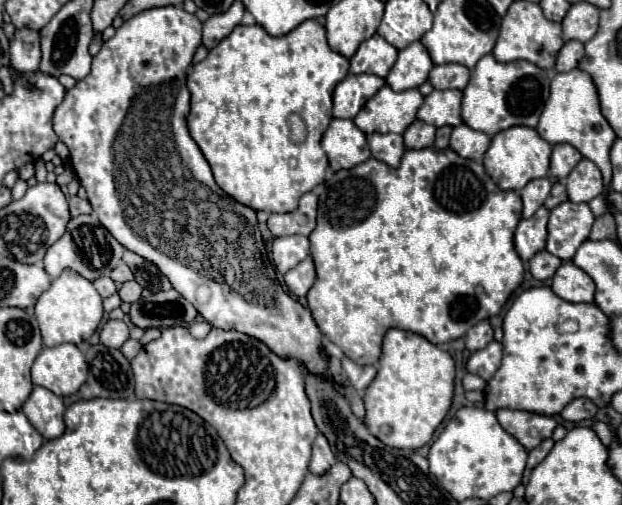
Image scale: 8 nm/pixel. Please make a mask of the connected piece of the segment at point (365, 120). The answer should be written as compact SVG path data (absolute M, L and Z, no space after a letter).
M383 86L355 116L355 124L365 134L371 132L397 132L403 134L405 128L415 120L423 96L419 90L393 92L389 86Z

